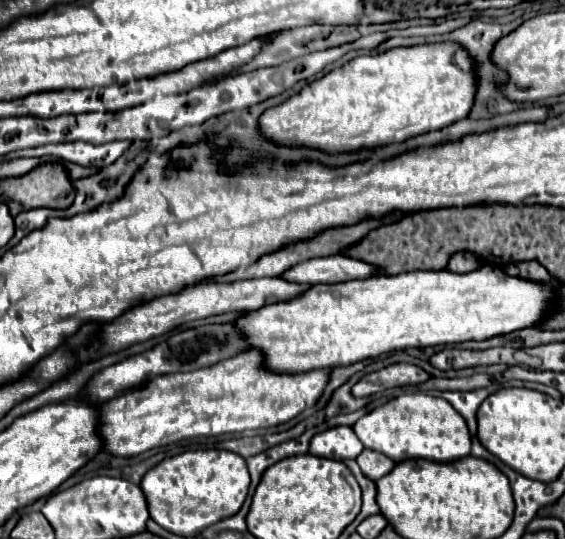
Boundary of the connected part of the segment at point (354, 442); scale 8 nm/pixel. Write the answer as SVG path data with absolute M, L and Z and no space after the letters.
M332 427L312 437L310 441L310 455L328 457L336 461L356 459L362 453L362 443L358 441L352 427Z

